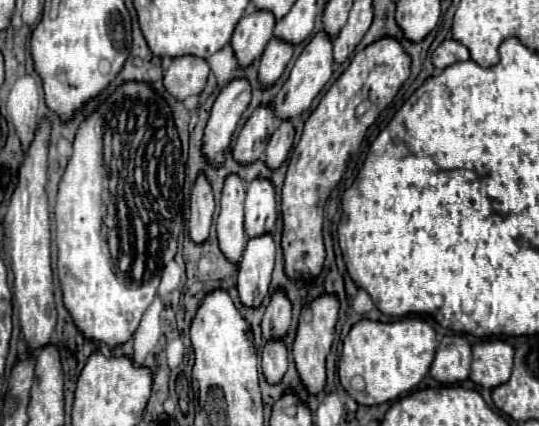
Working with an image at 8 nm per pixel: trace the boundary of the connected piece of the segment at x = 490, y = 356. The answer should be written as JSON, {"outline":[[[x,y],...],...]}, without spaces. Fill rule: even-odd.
{"outline":[[[487,340],[473,346],[471,380],[487,390],[505,384],[513,368],[513,348],[503,340]]]}

